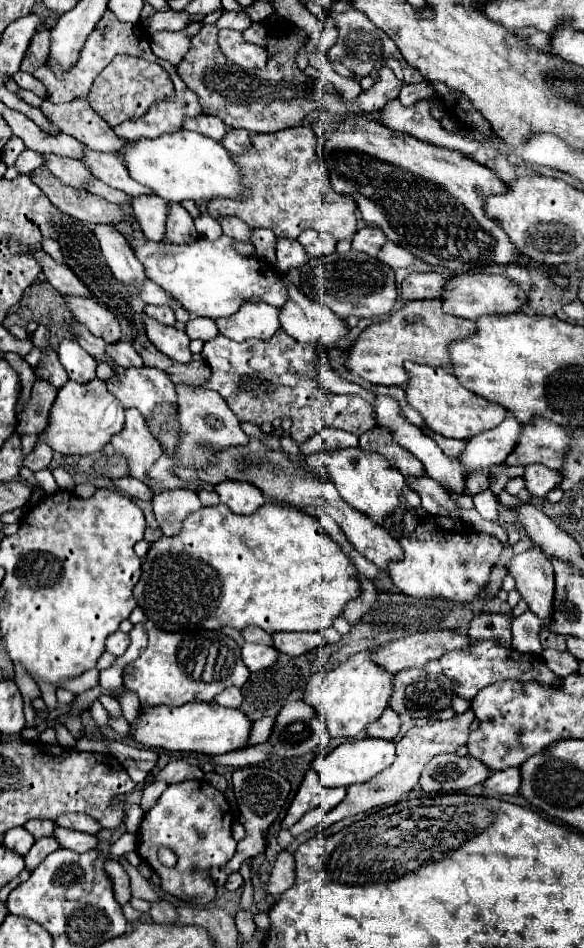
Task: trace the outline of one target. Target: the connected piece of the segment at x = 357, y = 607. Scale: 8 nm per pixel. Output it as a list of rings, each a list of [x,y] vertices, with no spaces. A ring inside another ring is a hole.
[[[360,577],[360,581],[362,581],[362,595],[358,599],[350,601],[350,605],[344,611],[344,619],[350,625],[358,625],[362,621],[362,617],[372,609],[374,601],[376,601],[376,595],[378,595],[378,591],[376,591],[376,587],[370,579]]]

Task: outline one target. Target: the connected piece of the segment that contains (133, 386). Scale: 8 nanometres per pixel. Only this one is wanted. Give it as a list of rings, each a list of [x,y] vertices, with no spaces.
[[[118,367],[106,385],[126,409],[134,407],[144,417],[162,403],[176,403],[174,383],[166,377],[166,373],[154,367]]]

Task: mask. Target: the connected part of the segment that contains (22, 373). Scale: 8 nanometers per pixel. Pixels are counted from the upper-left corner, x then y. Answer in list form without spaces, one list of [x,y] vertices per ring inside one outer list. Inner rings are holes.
[[[8,352],[5,354],[4,358],[8,363],[15,369],[21,380],[21,401],[23,407],[25,407],[30,398],[30,391],[32,385],[34,384],[36,377],[34,375],[33,368],[24,360],[23,357],[16,353]]]

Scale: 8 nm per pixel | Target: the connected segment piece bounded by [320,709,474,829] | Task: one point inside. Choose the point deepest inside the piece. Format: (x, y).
(420, 744)

